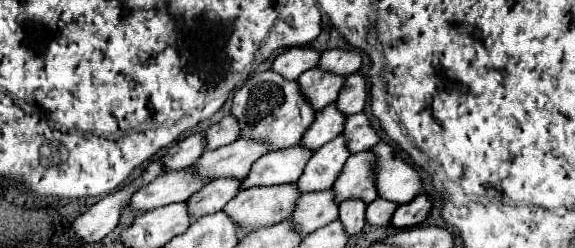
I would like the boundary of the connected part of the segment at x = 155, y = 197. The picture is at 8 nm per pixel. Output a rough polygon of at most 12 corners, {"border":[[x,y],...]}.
{"border":[[192,168],[166,172],[140,188],[130,206],[138,212],[186,202],[212,178]]}

